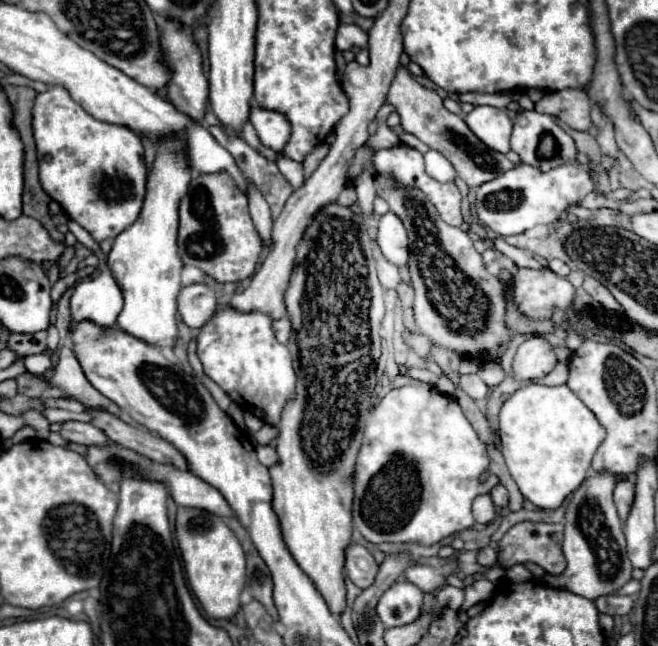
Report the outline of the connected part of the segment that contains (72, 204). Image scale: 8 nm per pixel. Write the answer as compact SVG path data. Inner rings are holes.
M52 86L46 92L36 96L34 102L34 138L38 148L38 164L40 164L40 182L42 188L62 204L64 212L76 220L96 242L106 238L116 238L122 230L126 230L138 216L142 208L142 200L146 194L146 164L144 164L144 148L132 130L126 126L106 124L84 112L80 104L76 104L68 90L62 86Z

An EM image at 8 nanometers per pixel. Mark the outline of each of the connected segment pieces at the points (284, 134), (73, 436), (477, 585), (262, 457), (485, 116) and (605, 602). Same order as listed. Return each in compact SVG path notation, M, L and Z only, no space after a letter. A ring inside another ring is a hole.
M252 108L250 122L256 128L256 134L264 146L280 152L290 138L290 122L286 116L262 108Z
M68 420L68 422L62 422L62 428L60 428L60 436L68 442L76 442L76 444L84 444L84 446L90 446L90 444L106 444L108 438L102 430L98 430L96 426L88 424L88 422L74 422L74 420Z
M478 580L474 582L472 586L466 586L464 588L464 604L460 606L460 612L466 612L470 606L474 606L476 602L482 602L482 600L490 600L492 594L494 594L494 584L490 580Z
M256 446L256 452L258 452L258 460L268 468L274 466L274 462L278 462L276 450L272 446Z
M476 106L470 114L466 114L464 122L488 148L502 154L510 150L512 122L506 110L492 106Z
M602 596L596 600L596 608L612 616L626 616L632 604L634 604L632 596Z

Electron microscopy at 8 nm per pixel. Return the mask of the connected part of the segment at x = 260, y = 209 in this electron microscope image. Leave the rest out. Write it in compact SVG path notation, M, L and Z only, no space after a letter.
M254 184L248 186L248 204L250 204L250 216L252 222L262 238L264 244L270 244L270 232L272 232L272 216L270 216L270 208L266 204L266 200L262 198L262 194L256 190Z

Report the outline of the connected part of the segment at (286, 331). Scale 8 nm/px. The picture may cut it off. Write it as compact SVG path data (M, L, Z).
M288 316L274 320L274 334L282 344L288 342L288 338L290 338L290 318Z

